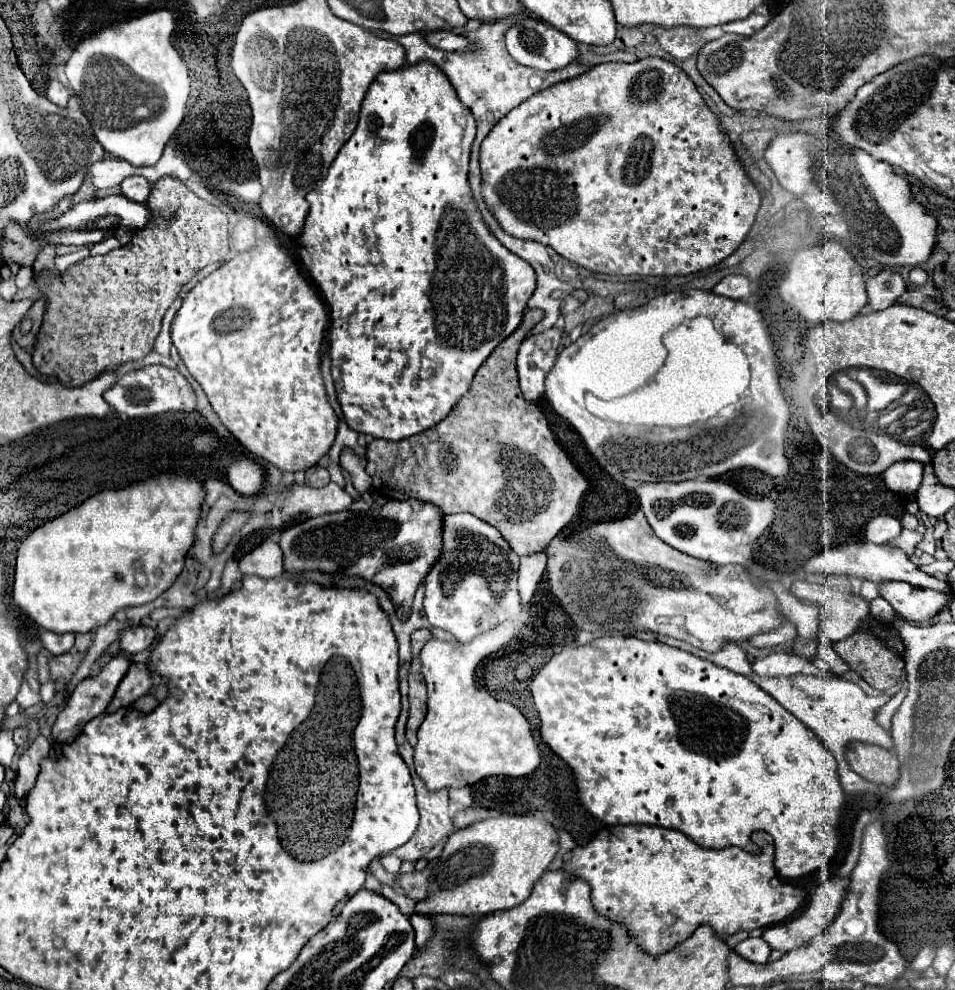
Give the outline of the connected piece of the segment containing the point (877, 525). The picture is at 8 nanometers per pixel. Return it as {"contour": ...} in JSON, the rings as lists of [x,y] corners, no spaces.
{"contour":[[[878,515],[874,519],[868,521],[866,527],[866,539],[872,543],[888,543],[892,539],[896,539],[902,531],[902,525],[898,519],[890,517],[890,515]]]}

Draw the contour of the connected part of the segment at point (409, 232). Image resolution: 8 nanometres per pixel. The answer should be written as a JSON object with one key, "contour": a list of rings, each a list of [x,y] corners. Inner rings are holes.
{"contour":[[[424,61],[412,67],[402,67],[398,71],[380,73],[372,81],[362,101],[360,121],[354,135],[346,141],[346,145],[336,155],[322,185],[306,195],[306,201],[310,203],[310,213],[298,237],[298,255],[304,267],[310,271],[312,279],[316,281],[326,305],[330,307],[332,375],[334,375],[342,413],[348,425],[358,433],[398,441],[404,437],[412,437],[420,431],[426,431],[434,427],[438,421],[442,421],[454,409],[458,399],[470,389],[470,383],[478,367],[488,359],[492,349],[520,325],[526,303],[536,287],[534,285],[536,275],[532,273],[532,267],[524,263],[524,259],[510,253],[504,245],[500,245],[498,239],[490,235],[488,227],[484,225],[478,213],[478,207],[474,203],[474,197],[468,185],[468,157],[470,157],[474,135],[476,135],[476,121],[472,113],[460,103],[460,99],[456,99],[454,87],[446,81],[446,75],[434,63]]]}

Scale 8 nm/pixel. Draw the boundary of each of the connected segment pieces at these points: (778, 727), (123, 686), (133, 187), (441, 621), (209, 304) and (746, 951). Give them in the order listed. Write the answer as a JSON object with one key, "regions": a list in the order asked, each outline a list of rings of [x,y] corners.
{"regions":[[[[600,637],[588,645],[564,647],[538,671],[530,685],[530,691],[540,715],[540,733],[544,743],[572,767],[582,805],[600,821],[608,825],[646,823],[662,825],[666,829],[678,829],[706,849],[724,849],[730,845],[744,847],[748,837],[754,831],[762,829],[766,833],[772,833],[776,849],[774,865],[780,877],[794,879],[821,868],[821,882],[829,878],[829,862],[838,845],[836,827],[840,821],[840,807],[844,803],[844,791],[836,773],[836,759],[816,739],[816,735],[808,731],[808,727],[804,727],[804,723],[800,723],[794,715],[788,715],[788,711],[784,711],[780,703],[776,703],[766,691],[758,689],[750,679],[664,643],[640,641],[636,637]]],[[[132,663],[124,679],[120,681],[112,703],[108,705],[108,713],[118,711],[120,707],[130,707],[138,697],[146,695],[152,687],[152,675],[146,663]]],[[[128,177],[120,183],[120,187],[122,187],[124,197],[138,201],[138,203],[146,203],[150,189],[152,189],[152,183],[146,177]]],[[[470,513],[442,517],[442,553],[424,579],[424,611],[432,627],[450,631],[460,643],[518,615],[518,565],[520,557],[498,529]]],[[[264,239],[264,241],[258,241],[256,247],[252,247],[250,251],[238,253],[234,259],[224,263],[220,269],[216,269],[214,273],[204,277],[186,295],[180,311],[176,313],[176,317],[172,321],[170,333],[172,333],[172,345],[178,349],[178,355],[182,357],[186,369],[200,383],[200,387],[204,389],[212,409],[222,419],[222,423],[228,427],[228,431],[234,433],[234,437],[250,453],[254,453],[254,455],[262,457],[264,461],[276,465],[280,471],[296,473],[296,471],[306,471],[306,469],[314,467],[328,453],[328,449],[330,449],[330,445],[332,445],[332,441],[336,437],[336,429],[338,429],[338,417],[336,417],[334,409],[328,403],[328,395],[326,395],[324,381],[322,381],[322,371],[320,371],[320,345],[322,345],[322,337],[324,337],[324,325],[326,325],[326,309],[324,309],[324,303],[318,299],[316,291],[300,275],[298,267],[288,257],[288,253],[278,245],[278,241]]],[[[748,937],[748,939],[744,939],[744,941],[740,941],[740,943],[736,945],[736,953],[738,953],[740,957],[744,957],[746,961],[766,963],[768,957],[770,957],[770,953],[772,953],[772,949],[768,947],[768,943],[766,943],[762,937],[758,937],[758,939]]]]}

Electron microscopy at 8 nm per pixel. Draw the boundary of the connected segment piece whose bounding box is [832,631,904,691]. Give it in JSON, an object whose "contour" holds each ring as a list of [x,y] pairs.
{"contour":[[[852,633],[850,637],[832,643],[834,651],[856,671],[868,685],[886,691],[896,685],[904,671],[904,661],[884,647],[882,639],[868,633]]]}

